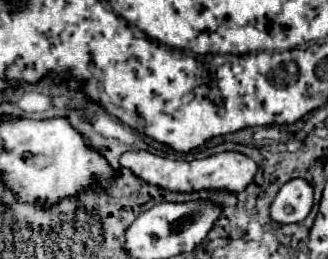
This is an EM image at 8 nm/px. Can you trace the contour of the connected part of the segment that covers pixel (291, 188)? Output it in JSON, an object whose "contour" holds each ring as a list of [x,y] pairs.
{"contour":[[[292,179],[274,197],[270,217],[276,223],[300,223],[312,209],[312,187],[304,179]]]}

